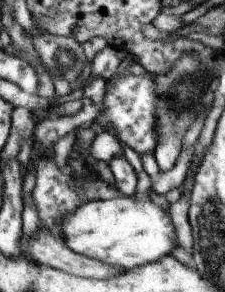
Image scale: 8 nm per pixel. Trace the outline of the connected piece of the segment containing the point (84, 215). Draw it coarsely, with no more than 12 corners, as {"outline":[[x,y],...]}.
{"outline":[[122,195],[59,223],[74,252],[125,270],[176,247],[170,213]]}

